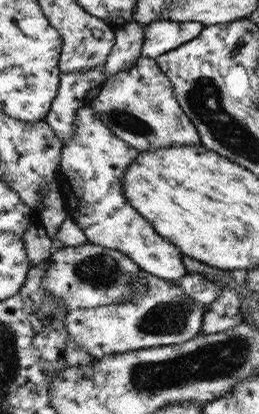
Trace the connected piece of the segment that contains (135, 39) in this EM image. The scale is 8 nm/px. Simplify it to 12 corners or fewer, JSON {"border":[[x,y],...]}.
{"border":[[144,23],[116,31],[103,72],[110,78],[142,55]]}

